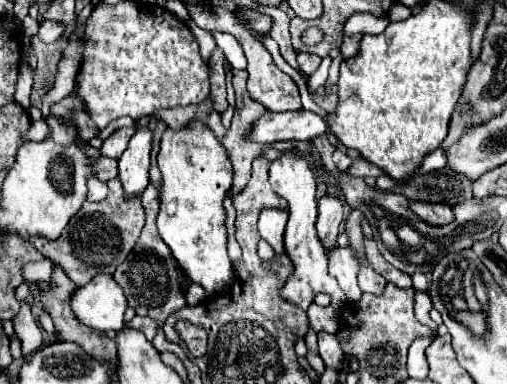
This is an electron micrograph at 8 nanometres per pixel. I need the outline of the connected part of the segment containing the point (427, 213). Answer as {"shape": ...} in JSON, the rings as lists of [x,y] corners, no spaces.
{"shape":[[[412,201],[410,207],[412,207],[412,211],[414,211],[422,221],[426,221],[428,225],[434,225],[434,227],[454,221],[454,213],[452,213],[452,207],[450,207],[450,205]]]}

